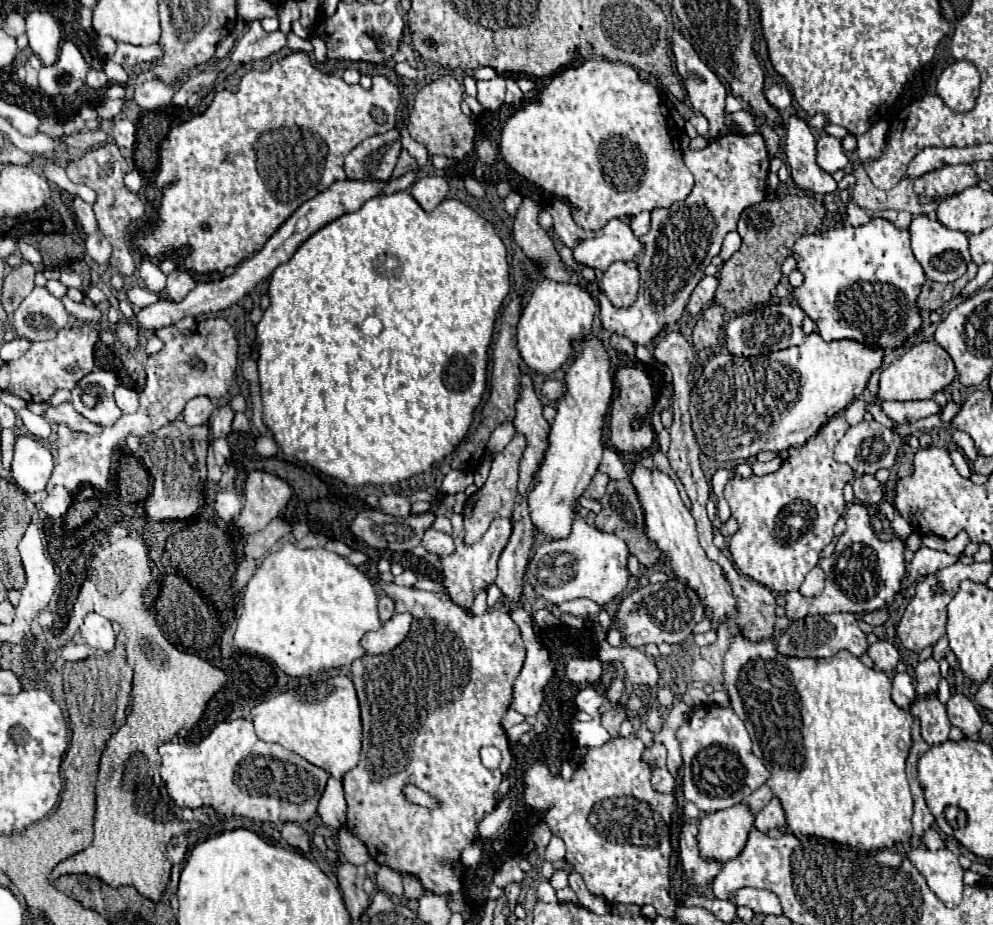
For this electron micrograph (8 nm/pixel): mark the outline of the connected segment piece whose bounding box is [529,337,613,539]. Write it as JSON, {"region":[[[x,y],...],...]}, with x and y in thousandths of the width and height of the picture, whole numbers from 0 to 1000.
{"region":[[[601,364],[579,371],[579,386],[571,399],[571,423],[561,434],[561,451],[553,468],[553,485],[541,511],[541,524],[533,533],[533,548],[539,572],[555,583],[569,583],[575,576],[577,550],[601,511],[607,490],[607,455],[617,429],[613,384]]]}

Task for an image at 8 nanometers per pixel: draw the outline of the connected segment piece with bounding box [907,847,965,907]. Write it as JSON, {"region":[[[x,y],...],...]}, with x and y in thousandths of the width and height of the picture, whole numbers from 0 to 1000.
{"region":[[[923,916],[913,926],[932,948],[936,961],[954,981],[962,981],[968,976],[972,939],[968,937],[964,924],[960,924],[956,918],[936,920],[932,916]]]}

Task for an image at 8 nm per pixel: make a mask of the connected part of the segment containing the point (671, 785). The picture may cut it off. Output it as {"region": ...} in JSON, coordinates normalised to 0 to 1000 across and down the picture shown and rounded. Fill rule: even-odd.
{"region":[[[672,829],[658,831],[656,851],[658,851],[662,857],[678,857],[678,853],[680,853],[680,840],[672,834]]]}

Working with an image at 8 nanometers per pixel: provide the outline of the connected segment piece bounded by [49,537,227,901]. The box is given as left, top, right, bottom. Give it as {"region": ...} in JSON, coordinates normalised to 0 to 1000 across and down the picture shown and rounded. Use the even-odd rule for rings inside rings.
{"region":[[[124,581],[112,589],[102,591],[102,596],[94,602],[88,626],[92,632],[96,632],[96,656],[92,663],[98,663],[102,667],[108,667],[112,671],[112,680],[116,684],[116,699],[112,704],[96,702],[90,699],[82,686],[82,676],[86,674],[88,665],[78,663],[76,654],[74,662],[68,669],[67,676],[62,685],[76,685],[81,688],[79,696],[69,694],[61,701],[61,707],[82,706],[82,714],[88,710],[106,710],[108,706],[114,706],[118,702],[126,704],[126,712],[134,723],[132,730],[132,751],[130,751],[130,762],[132,771],[128,773],[126,769],[126,784],[114,792],[114,797],[108,801],[108,808],[102,816],[102,827],[100,827],[100,842],[98,842],[98,877],[96,877],[95,905],[92,916],[88,916],[82,922],[76,922],[61,931],[49,946],[51,952],[59,950],[61,946],[69,944],[88,944],[94,948],[100,948],[112,959],[122,959],[122,957],[134,957],[144,970],[152,974],[162,974],[164,963],[170,955],[173,933],[168,928],[168,915],[171,909],[192,896],[200,894],[200,888],[196,883],[196,877],[192,875],[180,875],[174,870],[172,864],[162,864],[164,853],[162,853],[162,840],[160,840],[160,827],[162,818],[158,814],[158,808],[166,801],[172,801],[179,795],[181,789],[192,788],[204,773],[210,756],[229,738],[229,730],[215,721],[210,715],[200,712],[198,708],[184,706],[176,702],[160,682],[153,662],[148,661],[145,654],[144,639],[150,632],[150,600],[149,595],[142,585],[134,581]]]}

